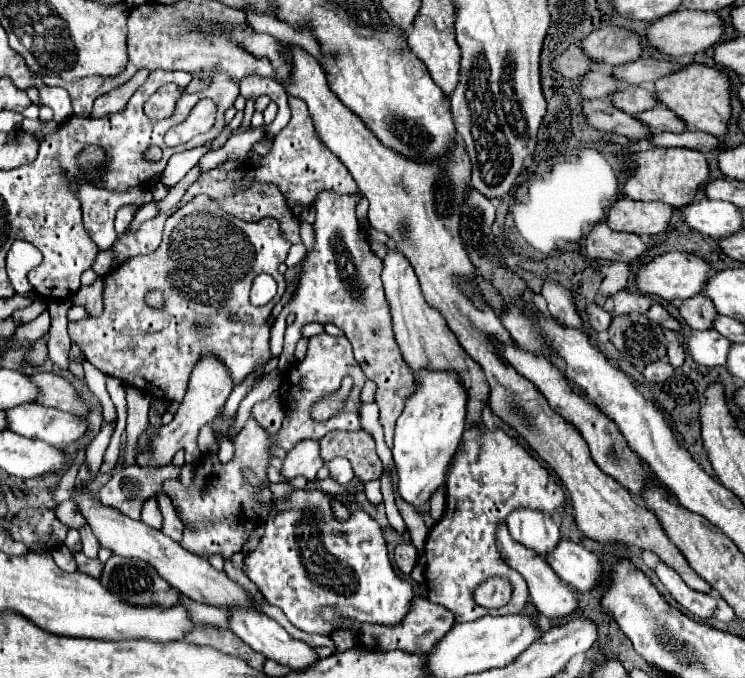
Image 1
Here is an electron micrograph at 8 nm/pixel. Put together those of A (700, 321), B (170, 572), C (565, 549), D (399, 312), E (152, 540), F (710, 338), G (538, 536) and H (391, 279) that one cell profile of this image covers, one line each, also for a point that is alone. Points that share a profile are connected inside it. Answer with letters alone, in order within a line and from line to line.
A
B E
C
D H
F
G

